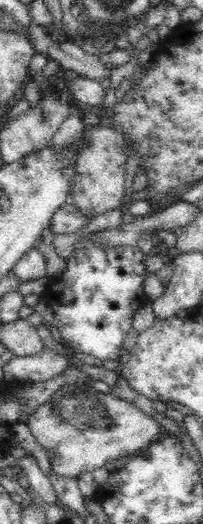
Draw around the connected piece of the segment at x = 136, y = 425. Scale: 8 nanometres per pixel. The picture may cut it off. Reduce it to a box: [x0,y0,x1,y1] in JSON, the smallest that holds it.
[25,380,162,480]

